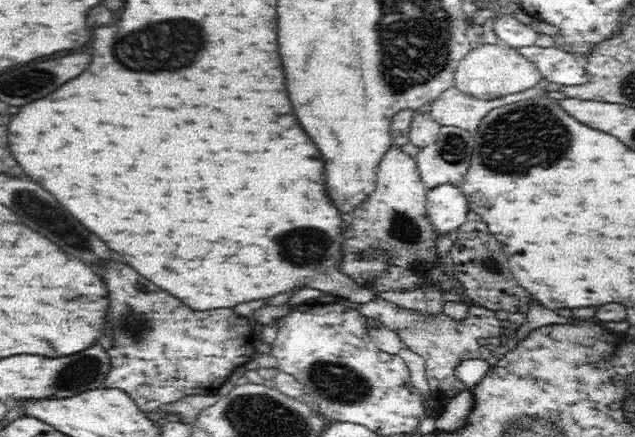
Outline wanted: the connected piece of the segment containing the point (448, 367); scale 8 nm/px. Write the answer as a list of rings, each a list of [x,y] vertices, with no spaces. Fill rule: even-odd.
[[[377,295],[373,300],[360,304],[358,311],[367,317],[381,321],[388,329],[399,335],[405,347],[421,355],[425,359],[427,379],[429,382],[429,407],[424,409],[424,416],[431,416],[452,397],[467,390],[467,386],[455,376],[455,367],[470,358],[480,358],[481,342],[491,336],[503,337],[500,320],[495,317],[495,311],[484,306],[471,305],[466,317],[460,321],[454,320],[443,312],[425,314],[414,310],[399,308]]]

